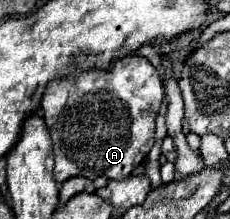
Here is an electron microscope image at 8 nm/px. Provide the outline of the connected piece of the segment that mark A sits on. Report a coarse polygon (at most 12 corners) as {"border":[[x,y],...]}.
{"border":[[142,55],[56,79],[42,99],[54,179],[126,179],[154,145]]}

